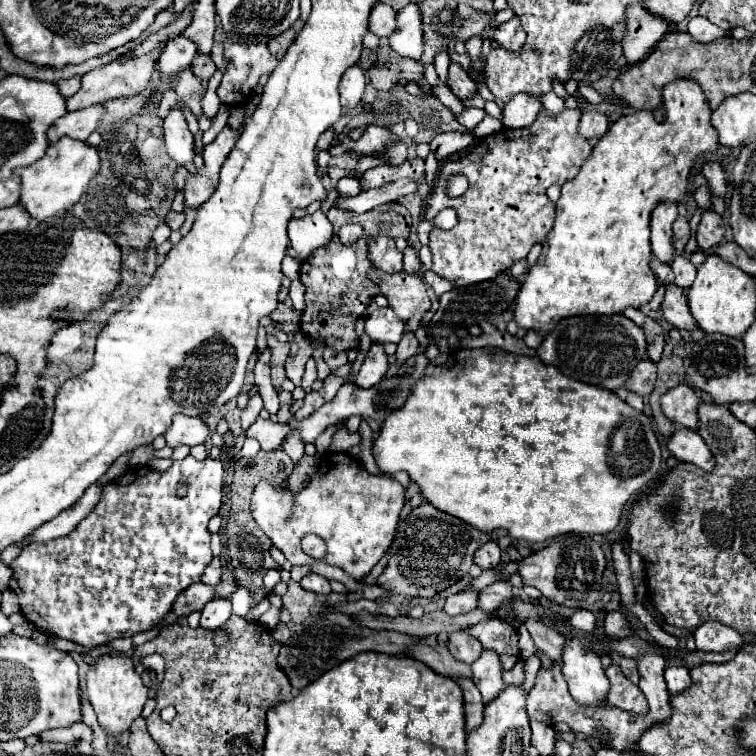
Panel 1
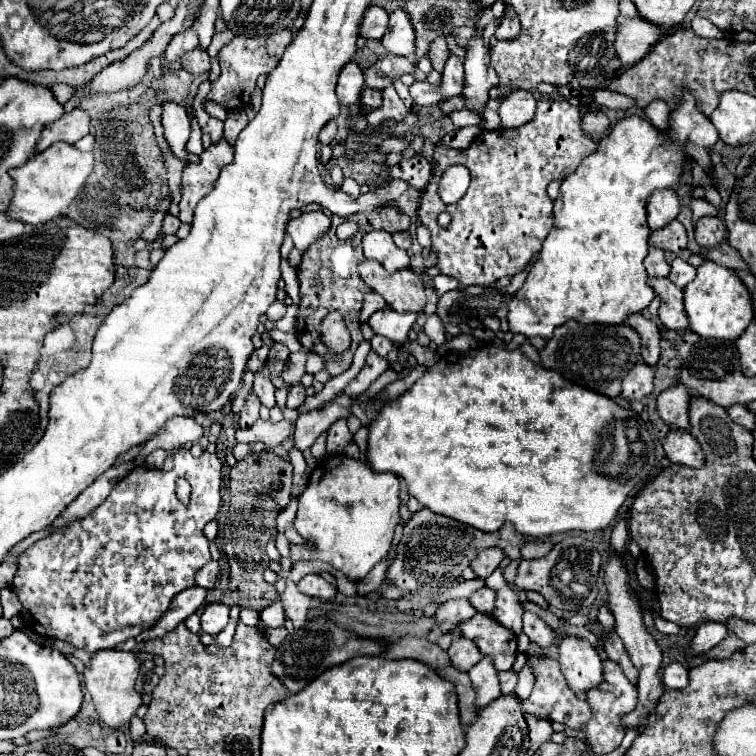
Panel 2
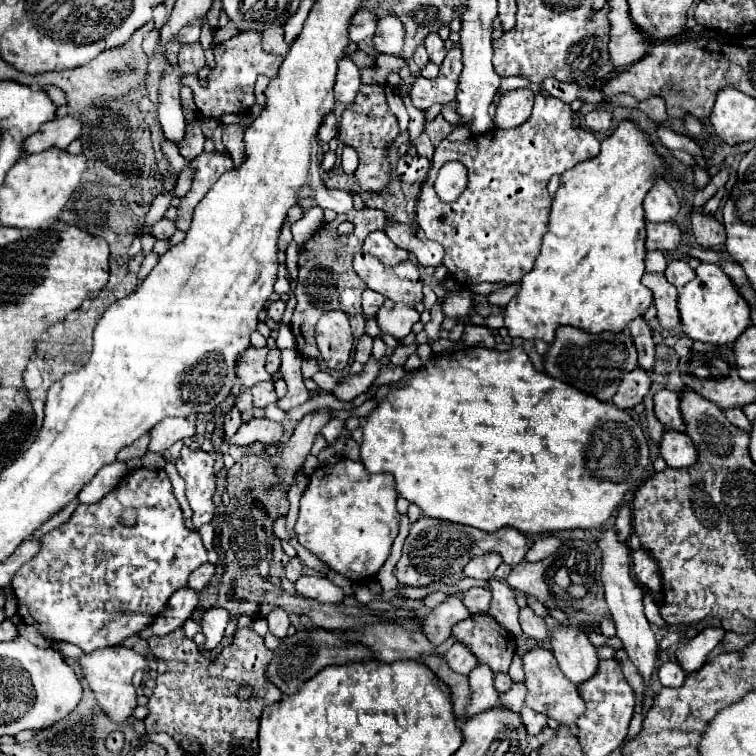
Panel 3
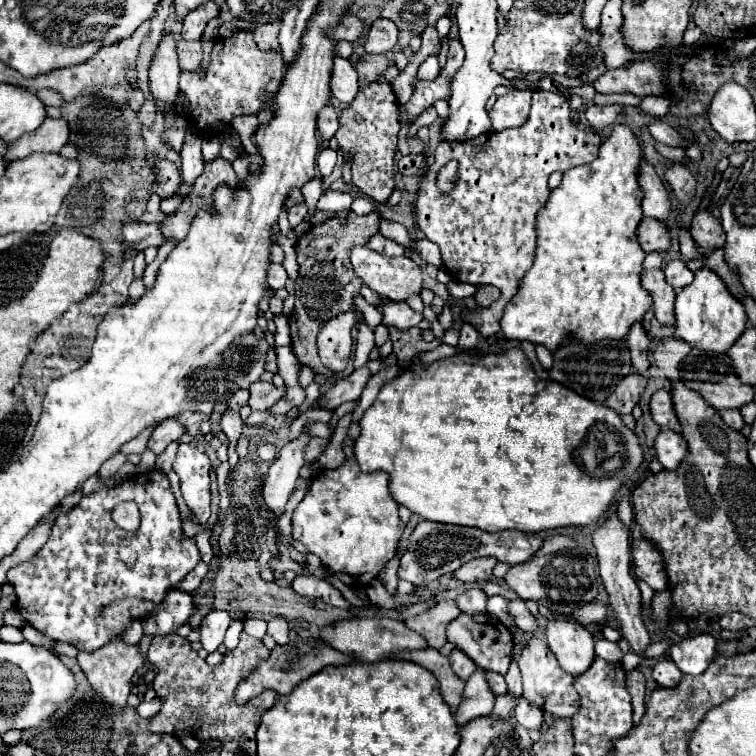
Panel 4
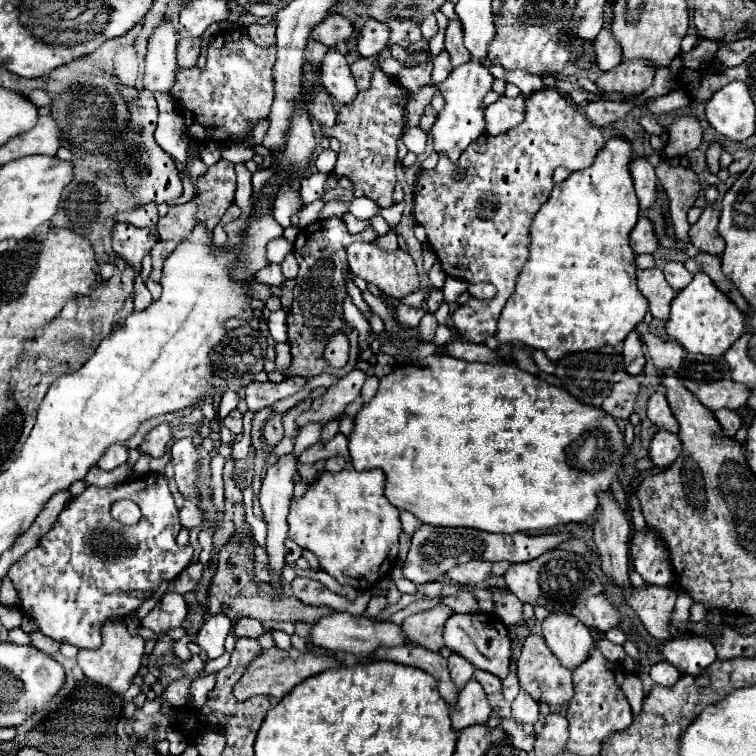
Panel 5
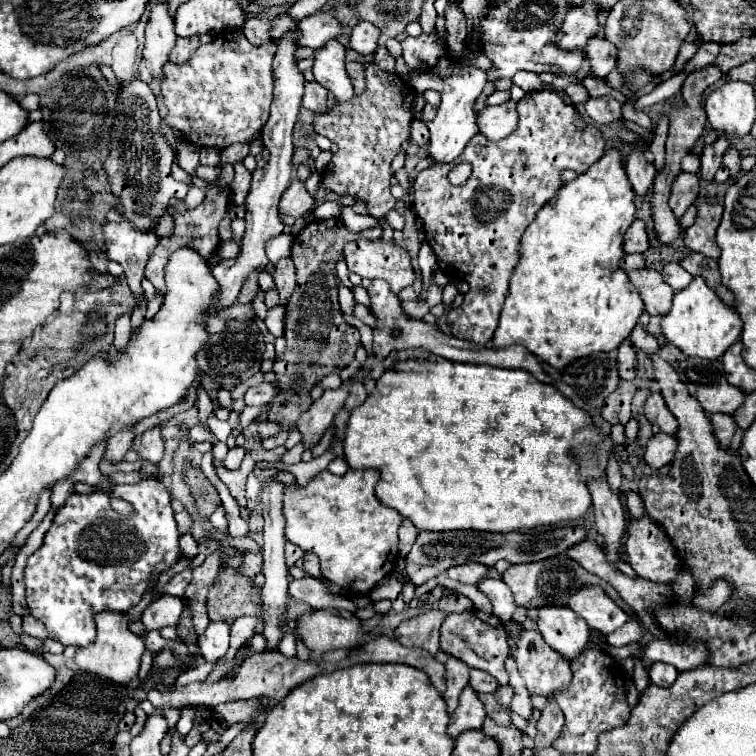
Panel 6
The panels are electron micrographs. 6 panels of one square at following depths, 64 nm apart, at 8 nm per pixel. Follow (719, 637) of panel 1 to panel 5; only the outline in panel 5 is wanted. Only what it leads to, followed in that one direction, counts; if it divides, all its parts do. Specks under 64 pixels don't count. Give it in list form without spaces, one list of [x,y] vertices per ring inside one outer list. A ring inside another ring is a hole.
[[[686,636],[686,638],[670,638],[668,642],[656,648],[666,662],[680,670],[680,674],[696,676],[704,668],[708,668],[716,660],[714,646],[704,636]]]

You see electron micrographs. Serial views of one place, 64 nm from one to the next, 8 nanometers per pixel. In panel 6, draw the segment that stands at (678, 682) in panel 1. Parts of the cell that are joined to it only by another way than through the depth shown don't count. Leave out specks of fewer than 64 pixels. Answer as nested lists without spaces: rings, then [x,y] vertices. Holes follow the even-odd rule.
[[[654,664],[650,668],[650,682],[656,686],[670,686],[678,676],[678,670],[670,664]]]

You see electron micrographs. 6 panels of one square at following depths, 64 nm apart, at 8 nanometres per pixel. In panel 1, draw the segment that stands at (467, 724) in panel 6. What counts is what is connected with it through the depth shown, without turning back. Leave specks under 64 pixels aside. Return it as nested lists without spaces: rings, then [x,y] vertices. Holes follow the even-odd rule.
[[[490,650],[482,652],[476,664],[472,664],[472,680],[478,686],[484,704],[494,700],[504,690],[502,666],[496,652],[490,652]]]

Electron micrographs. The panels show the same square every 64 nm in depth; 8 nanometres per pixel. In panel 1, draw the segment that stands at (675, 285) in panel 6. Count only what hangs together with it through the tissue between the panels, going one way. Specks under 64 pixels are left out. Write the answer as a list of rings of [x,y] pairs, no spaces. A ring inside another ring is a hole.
[[[680,254],[672,260],[670,266],[672,266],[672,272],[674,272],[674,282],[680,288],[686,290],[694,282],[694,278],[696,278],[696,266],[686,256],[680,256]]]

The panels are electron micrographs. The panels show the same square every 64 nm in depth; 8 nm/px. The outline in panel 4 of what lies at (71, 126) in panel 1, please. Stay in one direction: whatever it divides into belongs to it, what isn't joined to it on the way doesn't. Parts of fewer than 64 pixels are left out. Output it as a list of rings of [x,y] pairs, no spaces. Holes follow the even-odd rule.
[[[46,118],[36,132],[28,132],[20,136],[20,140],[16,140],[12,146],[8,146],[8,152],[4,154],[4,158],[10,162],[16,158],[26,158],[32,152],[60,152],[68,136],[70,136],[70,130],[64,120]]]

